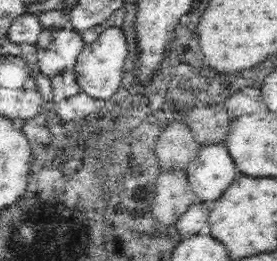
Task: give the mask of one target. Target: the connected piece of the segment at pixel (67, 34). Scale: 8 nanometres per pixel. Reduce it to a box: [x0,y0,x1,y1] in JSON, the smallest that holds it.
[35,28,84,80]

